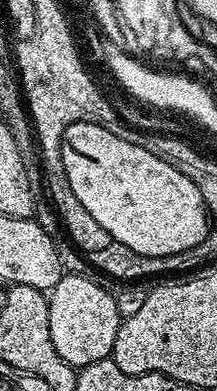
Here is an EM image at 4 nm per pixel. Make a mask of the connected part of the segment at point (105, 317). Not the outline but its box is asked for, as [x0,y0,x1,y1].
[47,272,121,367]

